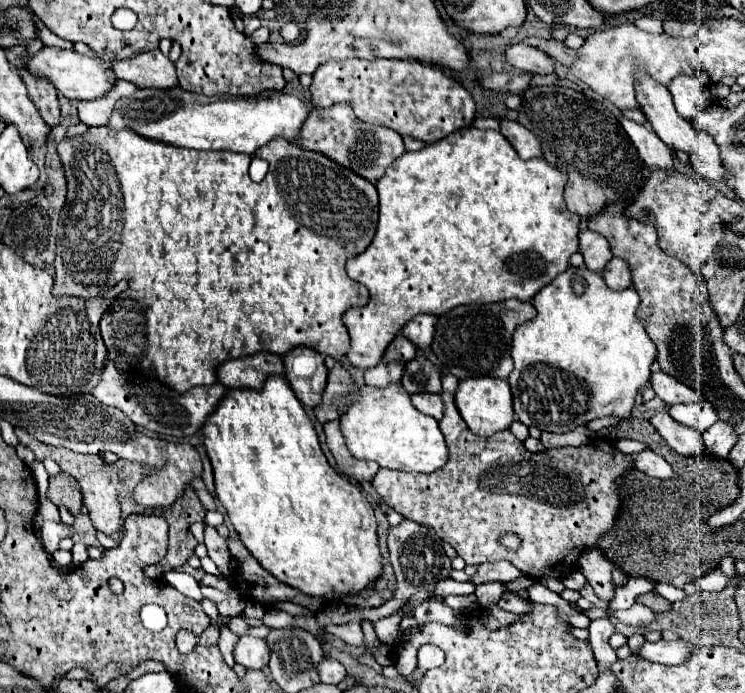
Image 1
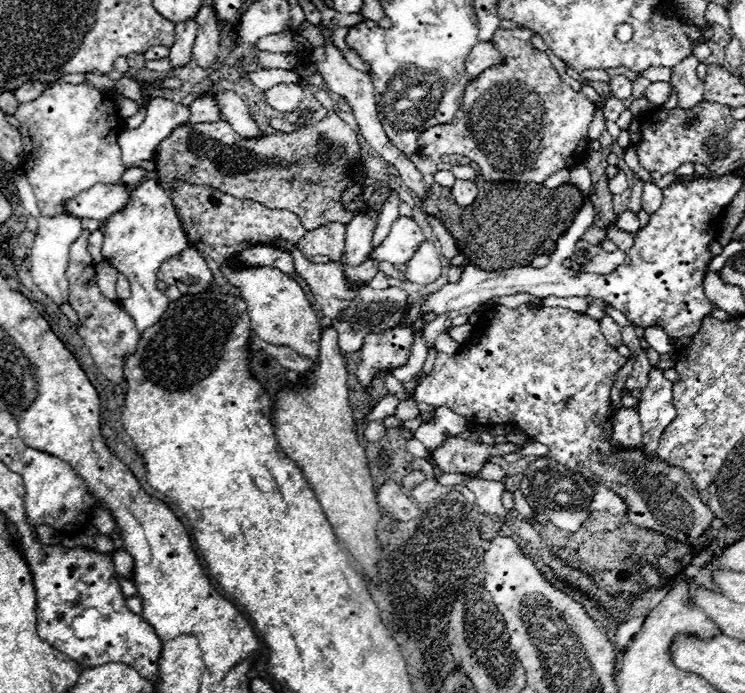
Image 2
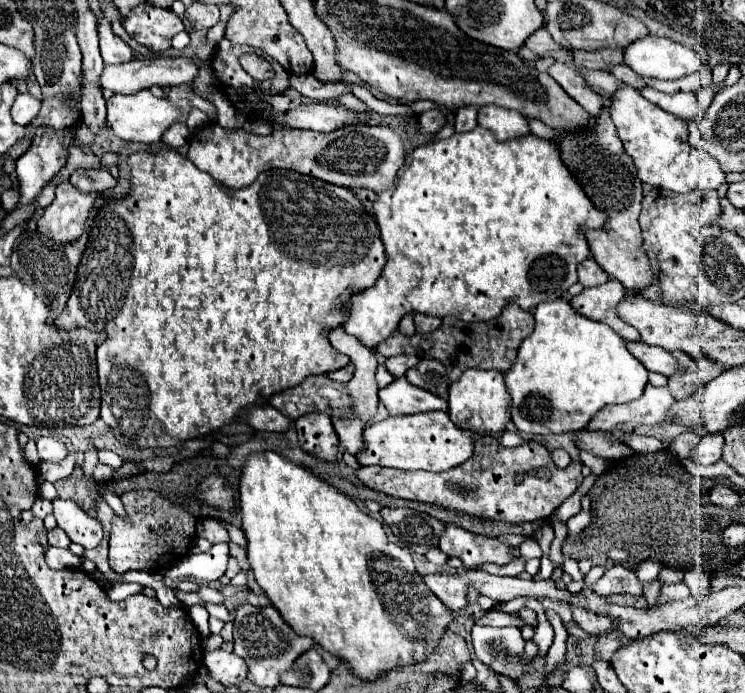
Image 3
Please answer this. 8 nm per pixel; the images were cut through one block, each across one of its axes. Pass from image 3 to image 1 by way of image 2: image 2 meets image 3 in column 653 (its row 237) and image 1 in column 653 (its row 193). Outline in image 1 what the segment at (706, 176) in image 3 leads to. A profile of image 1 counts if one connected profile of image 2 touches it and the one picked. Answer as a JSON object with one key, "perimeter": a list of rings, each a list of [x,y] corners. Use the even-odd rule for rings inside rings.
{"perimeter":[[[628,118],[622,120],[622,128],[626,130],[628,138],[632,140],[634,148],[638,150],[638,154],[646,162],[646,166],[674,170],[670,148],[652,130],[648,130],[646,126],[640,126]]]}

